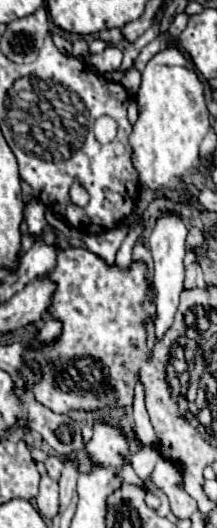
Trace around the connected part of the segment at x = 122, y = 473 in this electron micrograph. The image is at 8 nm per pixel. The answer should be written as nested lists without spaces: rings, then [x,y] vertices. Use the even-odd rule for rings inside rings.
[[[122,464],[120,470],[118,470],[118,476],[124,480],[124,482],[130,482],[130,484],[136,484],[136,486],[144,486],[144,482],[136,476],[136,472],[132,470],[132,466],[128,464]]]

